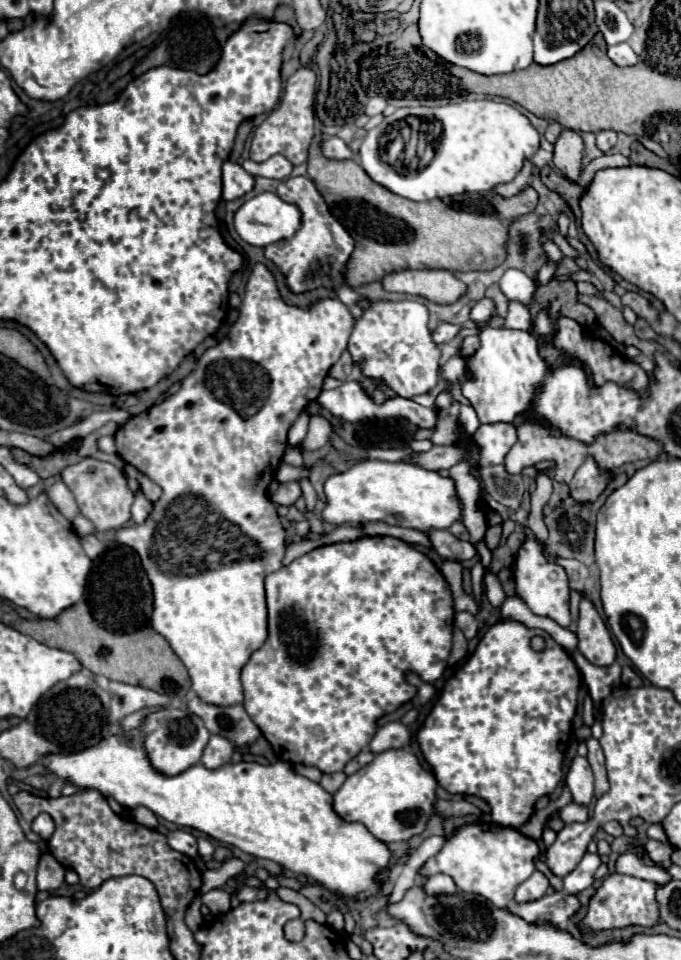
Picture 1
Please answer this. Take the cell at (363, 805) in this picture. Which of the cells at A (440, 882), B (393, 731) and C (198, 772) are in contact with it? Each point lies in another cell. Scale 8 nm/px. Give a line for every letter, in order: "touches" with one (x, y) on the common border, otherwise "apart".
A: apart
B: touches (392, 749)
C: touches (355, 822)

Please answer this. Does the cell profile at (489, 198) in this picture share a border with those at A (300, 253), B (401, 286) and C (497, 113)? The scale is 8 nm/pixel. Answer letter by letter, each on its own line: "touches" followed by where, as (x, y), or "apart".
A: touches (338, 221)
B: touches (415, 269)
C: touches (410, 198)

